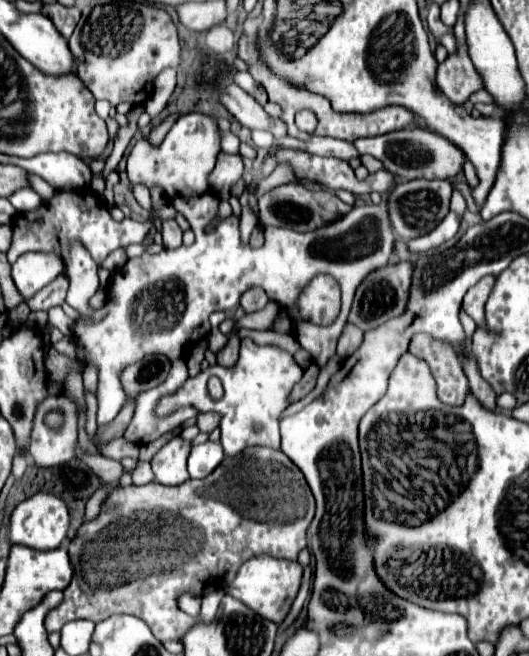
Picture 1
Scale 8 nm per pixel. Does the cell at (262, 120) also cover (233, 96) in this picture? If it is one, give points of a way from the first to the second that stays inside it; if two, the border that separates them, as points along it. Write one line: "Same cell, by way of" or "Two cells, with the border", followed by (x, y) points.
Same cell, by way of (249, 107)

